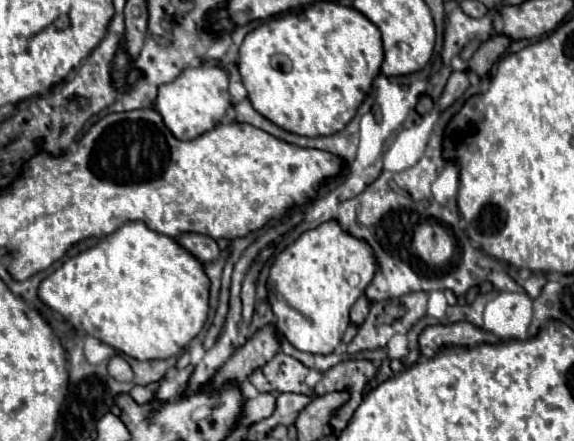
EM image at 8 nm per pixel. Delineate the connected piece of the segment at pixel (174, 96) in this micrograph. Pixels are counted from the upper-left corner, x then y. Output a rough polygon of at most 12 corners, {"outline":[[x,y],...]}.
{"outline":[[185,68],[159,88],[155,110],[177,140],[225,116],[229,76]]}

